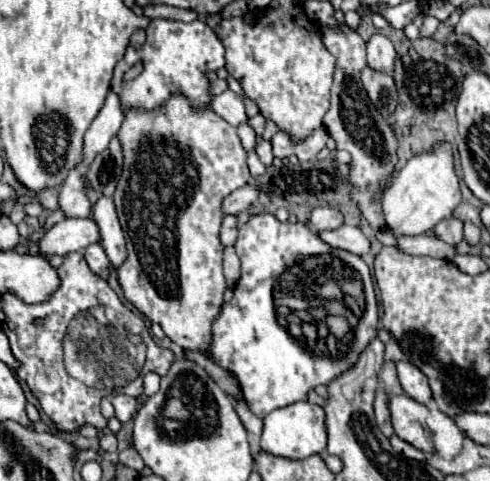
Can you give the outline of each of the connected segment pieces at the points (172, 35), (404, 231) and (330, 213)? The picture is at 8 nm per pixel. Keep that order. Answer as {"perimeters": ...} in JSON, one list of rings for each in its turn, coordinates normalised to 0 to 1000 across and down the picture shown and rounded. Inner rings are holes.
{"perimeters":[[[[312,40],[300,56],[296,94],[276,102],[259,98],[251,127],[235,135],[235,156],[227,168],[231,189],[247,202],[255,227],[316,227],[333,218],[357,189],[369,189],[386,202],[394,222],[414,222],[431,210],[427,198],[427,164],[418,148],[443,148],[459,139],[459,102],[435,60],[414,44],[341,44],[341,40]],[[288,131],[292,148],[267,164],[251,168],[251,156],[276,135]]],[[[896,293],[876,314],[843,322],[810,356],[794,393],[782,401],[782,447],[786,447],[794,480],[806,493],[814,493],[814,489],[863,489],[876,476],[884,476],[896,459],[920,451],[924,435],[937,422],[941,422],[941,397],[937,397],[937,372],[933,372],[933,360],[929,360],[929,343],[924,343],[924,306],[920,306],[916,293]]],[[[647,430],[631,459],[639,480],[676,480],[700,468],[700,447],[676,430]]]]}

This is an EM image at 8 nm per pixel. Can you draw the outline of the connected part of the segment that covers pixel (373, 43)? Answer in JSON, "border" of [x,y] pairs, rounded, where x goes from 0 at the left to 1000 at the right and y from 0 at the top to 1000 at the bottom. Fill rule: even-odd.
{"border":[[[769,69],[749,85],[749,127],[753,139],[765,148],[786,148],[786,152],[802,152],[802,131],[806,131],[806,98],[802,89]]]}

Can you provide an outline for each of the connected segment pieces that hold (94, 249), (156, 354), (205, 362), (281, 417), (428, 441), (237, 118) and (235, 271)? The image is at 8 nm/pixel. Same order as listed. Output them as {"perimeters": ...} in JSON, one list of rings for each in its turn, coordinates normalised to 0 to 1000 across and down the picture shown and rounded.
{"perimeters":[[[[202,505],[182,509],[182,514],[169,522],[169,530],[173,530],[173,543],[178,543],[182,559],[186,559],[194,572],[202,572],[206,580],[214,580],[214,584],[218,584],[227,547],[222,547],[222,538],[218,538],[218,530],[214,530],[210,514],[206,514]]],[[[300,709],[300,734],[308,738],[308,771],[320,780],[337,780],[357,751],[357,738],[349,730],[320,721],[312,709]]],[[[386,730],[386,734],[378,734],[382,738],[382,746],[390,746],[390,751],[398,751],[402,759],[410,759],[435,788],[439,788],[439,796],[467,821],[467,825],[476,825],[476,830],[496,830],[496,817],[492,817],[492,805],[488,805],[488,796],[484,796],[484,788],[467,775],[467,771],[459,771],[455,763],[447,763],[439,751],[427,751],[414,734],[398,734],[398,730]]],[[[606,834],[598,842],[553,854],[537,871],[537,904],[533,904],[533,938],[557,942],[586,954],[622,954],[631,946],[655,942],[667,933],[667,888],[663,888],[663,854],[651,842],[635,842],[627,834]]],[[[806,821],[794,825],[790,834],[794,859],[798,859],[798,879],[806,892],[806,904],[835,925],[859,933],[859,938],[880,938],[884,933],[884,900],[871,888],[871,867],[876,850],[835,821]]],[[[471,185],[455,189],[451,198],[443,198],[431,214],[435,231],[455,243],[459,252],[467,252],[471,260],[488,260],[496,252],[504,252],[504,239],[500,239],[500,222],[496,222],[496,202],[476,193]]],[[[463,514],[459,518],[459,534],[455,534],[455,559],[459,559],[459,576],[463,576],[463,593],[467,601],[480,597],[484,580],[488,580],[488,534],[480,530],[480,518],[476,514]]]]}

